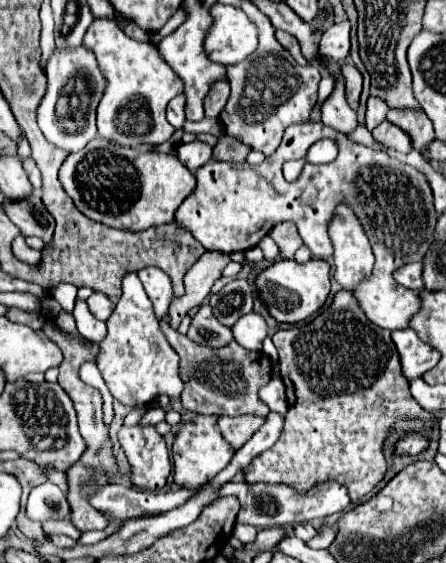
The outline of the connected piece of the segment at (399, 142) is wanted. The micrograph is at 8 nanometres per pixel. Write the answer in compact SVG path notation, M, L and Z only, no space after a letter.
M383 121L381 125L377 125L371 133L379 143L383 143L387 147L393 147L401 153L409 153L413 149L409 135L405 135L405 131L401 131L401 127L397 127L389 121Z

